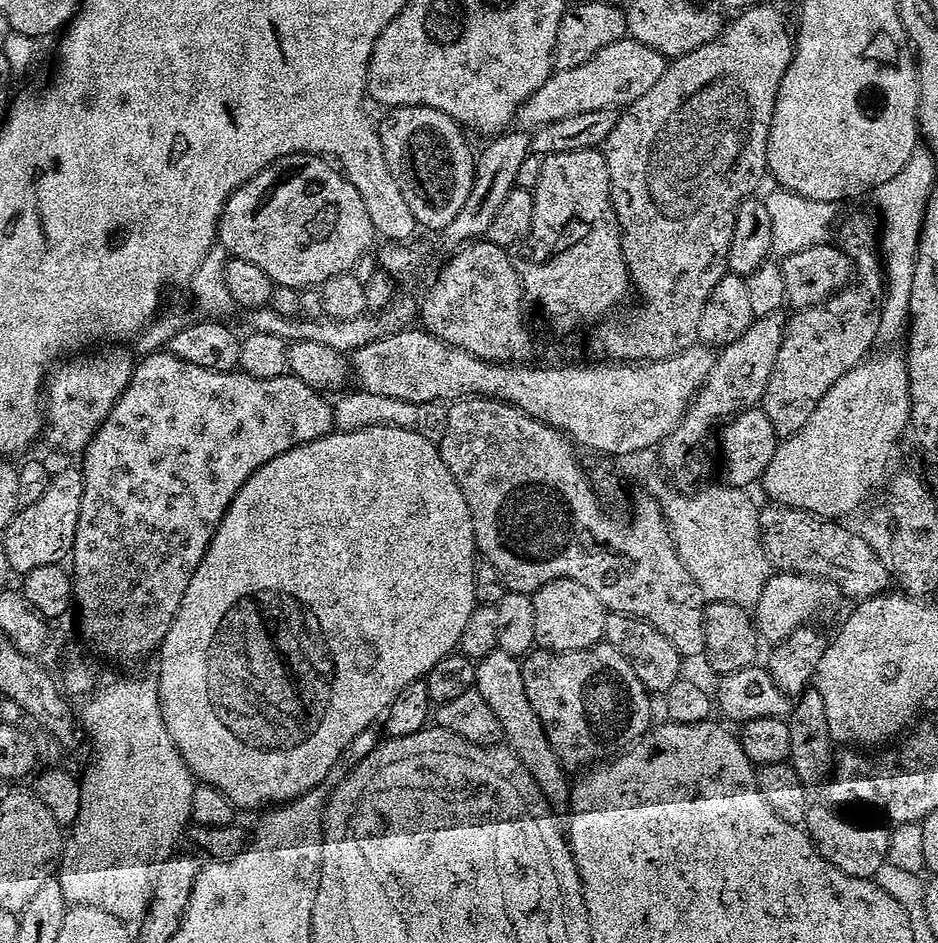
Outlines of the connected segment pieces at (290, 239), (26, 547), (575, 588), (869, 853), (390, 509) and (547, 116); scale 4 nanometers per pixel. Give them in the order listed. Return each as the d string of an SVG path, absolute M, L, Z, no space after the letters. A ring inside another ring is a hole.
M297 154L272 164L228 199L218 240L229 257L262 266L273 285L303 290L319 289L330 278L351 273L354 262L371 249L368 247L374 241L374 233L370 214L356 187L327 159Z
M79 467L68 468L65 472L53 475L46 494L34 506L17 511L14 522L2 533L6 542L6 558L10 558L13 573L27 574L38 570L38 566L63 565L71 557L72 547L78 534L78 518L82 514L82 494L84 493L84 474Z
M555 580L538 589L532 596L534 602L534 622L536 623L536 642L541 649L550 652L581 652L587 648L595 648L604 638L604 617L606 609L600 605L598 598L573 580Z
M809 807L806 821L806 835L821 858L842 874L853 876L855 880L875 881L878 870L882 870L882 866L888 863L888 851L891 848L889 829L855 824L852 820L843 820L836 813L839 811L835 807L823 807Z
M367 428L361 432L336 432L323 436L320 440L304 444L300 448L290 450L286 454L274 458L266 467L259 468L244 483L244 489L236 495L236 501L232 503L232 509L224 515L224 520L220 523L215 538L212 539L212 545L208 547L208 553L202 562L202 566L198 566L198 570L190 582L190 590L186 590L186 598L182 602L176 621L172 624L172 629L166 634L164 646L158 652L158 657L160 656L160 680L158 679L160 713L164 716L164 726L174 742L174 746L180 752L184 765L188 767L189 772L199 783L209 784L217 788L237 810L243 810L243 808L264 810L269 806L287 804L288 801L295 800L296 797L304 796L312 789L321 787L324 779L330 774L330 770L338 762L338 758L342 758L342 750L346 750L346 746L350 746L350 742L354 742L354 738L358 738L358 734L362 734L362 730L373 727L387 713L388 707L410 685L423 681L428 672L434 670L434 666L438 666L438 662L442 662L446 657L457 651L462 630L466 628L466 622L470 622L472 613L478 607L472 589L477 563L476 535L472 529L472 515L466 506L466 498L462 498L450 470L446 470L446 466L440 457L439 447L433 441L431 444L420 433L420 430L411 428Z
M631 38L619 40L614 46L602 50L586 66L578 70L556 72L535 94L524 103L518 117L525 129L544 128L562 118L570 118L570 114L582 114L590 110L627 109L629 104L638 101L663 78L669 61L659 56L654 50L642 46Z

